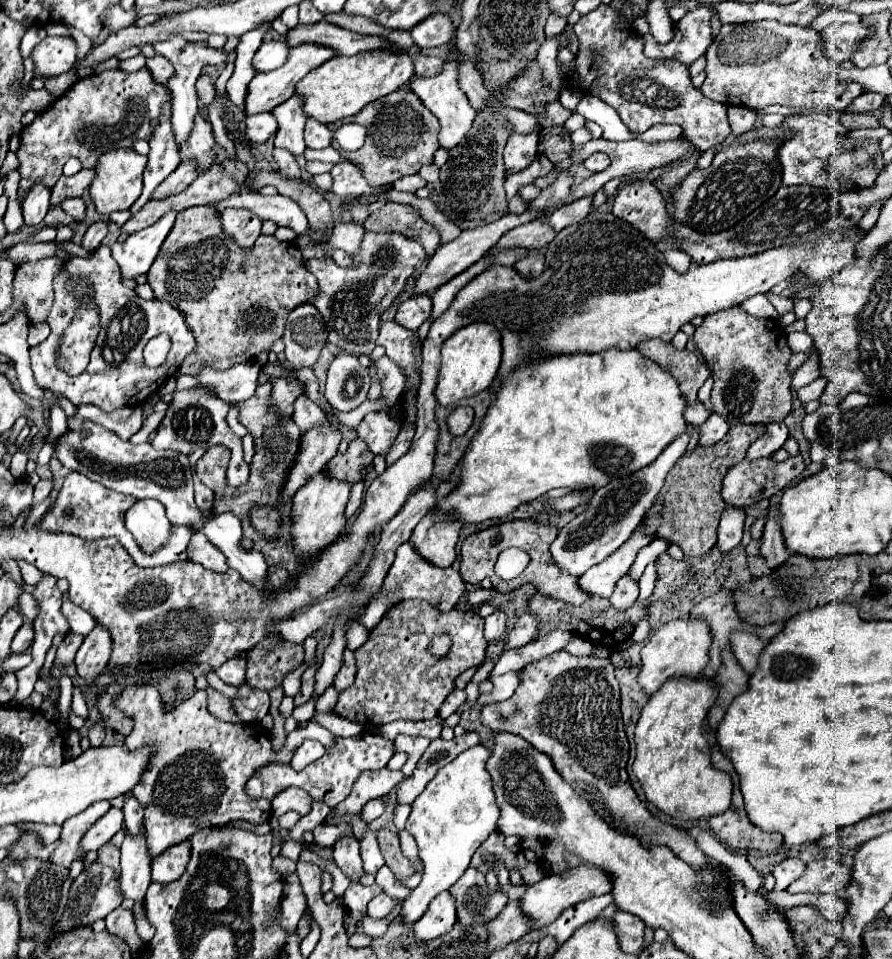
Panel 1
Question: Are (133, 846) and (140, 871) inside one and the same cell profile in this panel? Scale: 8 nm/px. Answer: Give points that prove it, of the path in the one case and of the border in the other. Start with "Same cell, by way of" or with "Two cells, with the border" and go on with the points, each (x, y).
Same cell, by way of (137, 859)

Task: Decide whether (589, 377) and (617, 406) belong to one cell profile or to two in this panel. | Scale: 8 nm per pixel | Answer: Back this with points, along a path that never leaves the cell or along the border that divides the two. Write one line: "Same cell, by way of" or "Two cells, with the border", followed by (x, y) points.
Same cell, by way of (611, 385)

